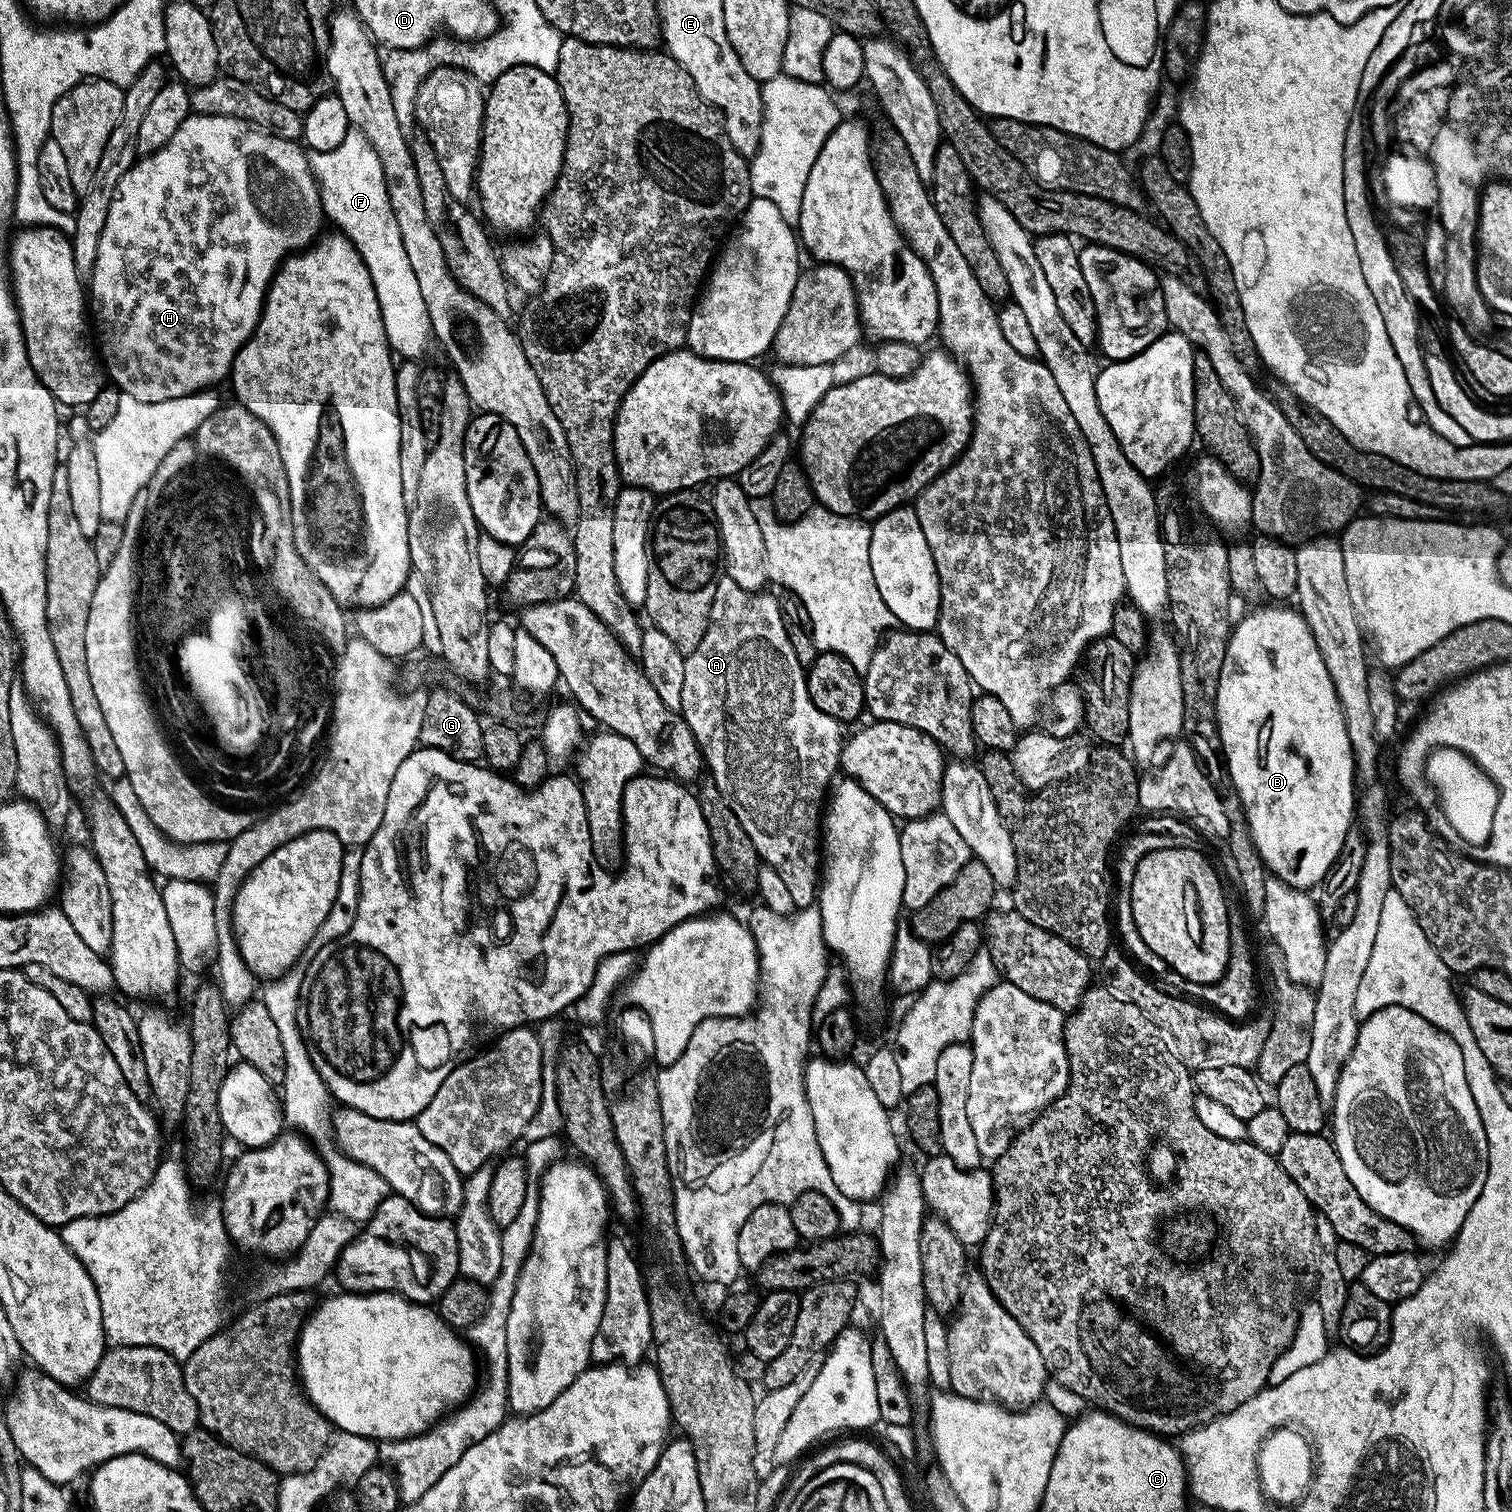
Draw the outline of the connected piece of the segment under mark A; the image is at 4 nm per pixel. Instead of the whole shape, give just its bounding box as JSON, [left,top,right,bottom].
[679,575,842,909]

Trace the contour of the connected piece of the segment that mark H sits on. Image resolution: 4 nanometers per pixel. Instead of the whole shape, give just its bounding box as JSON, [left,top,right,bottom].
[90,114,326,402]

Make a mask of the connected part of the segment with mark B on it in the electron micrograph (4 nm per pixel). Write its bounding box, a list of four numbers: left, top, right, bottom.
[1216,606,1358,890]

